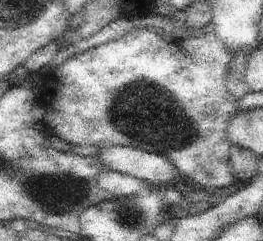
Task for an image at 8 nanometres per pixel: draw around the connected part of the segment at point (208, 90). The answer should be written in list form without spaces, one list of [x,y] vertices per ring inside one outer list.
[[[133,28],[120,39],[110,40],[81,54],[74,55],[39,82],[39,93],[36,95],[37,104],[46,111],[42,123],[52,129],[52,134],[65,139],[72,145],[96,145],[96,147],[100,148],[132,146],[136,149],[140,148],[147,152],[166,156],[177,167],[181,176],[190,177],[200,187],[200,190],[207,189],[213,192],[221,192],[236,181],[231,170],[229,158],[230,148],[233,143],[227,134],[228,124],[237,114],[239,107],[239,100],[226,87],[226,80],[233,59],[233,53],[227,50],[225,43],[211,29],[199,32],[195,37],[193,36],[187,40],[180,39],[179,41],[174,40],[168,43],[154,31],[149,31],[147,28]]]

